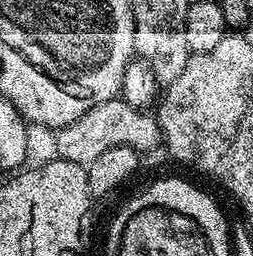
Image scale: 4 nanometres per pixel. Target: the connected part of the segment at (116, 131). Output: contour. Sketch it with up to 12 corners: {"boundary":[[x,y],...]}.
{"boundary":[[120,97],[60,127],[56,157],[88,167],[107,148],[153,150],[161,125]]}

